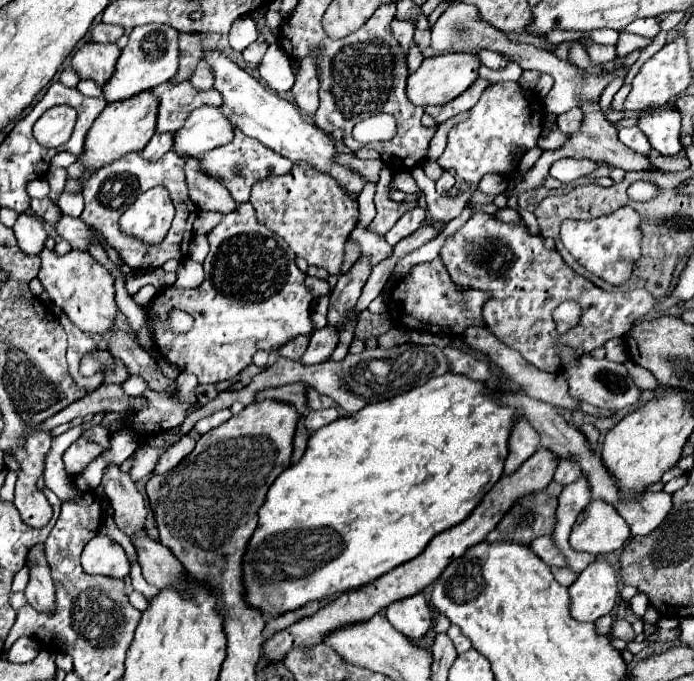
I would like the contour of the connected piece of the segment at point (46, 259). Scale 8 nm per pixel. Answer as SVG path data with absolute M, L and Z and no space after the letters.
M43 247L39 257L41 266L37 278L43 283L51 301L61 307L63 313L85 333L103 333L111 329L117 305L113 277L109 275L109 271L99 265L91 255L79 251L69 251L69 255L59 257L55 251Z

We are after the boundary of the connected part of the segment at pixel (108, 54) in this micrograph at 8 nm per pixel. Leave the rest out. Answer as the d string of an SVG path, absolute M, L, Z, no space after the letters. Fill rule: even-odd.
M87 43L73 55L71 65L81 79L91 79L99 87L103 87L115 73L119 55L121 55L121 49L117 45Z

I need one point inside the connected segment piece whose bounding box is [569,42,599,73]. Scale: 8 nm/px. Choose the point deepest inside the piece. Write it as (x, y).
(576, 53)

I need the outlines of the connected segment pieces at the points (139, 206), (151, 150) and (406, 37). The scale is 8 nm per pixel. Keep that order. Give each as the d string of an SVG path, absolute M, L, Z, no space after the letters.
M153 187L137 197L137 201L121 215L121 229L153 245L159 243L175 216L169 192L164 187Z
M155 133L153 137L151 137L151 141L147 143L147 147L141 151L143 153L143 157L145 159L153 159L153 161L157 161L159 157L163 157L171 147L173 147L173 133Z
M393 21L393 23L391 23L391 35L403 45L405 53L407 53L409 47L411 47L413 31L415 31L415 27L413 27L411 21Z

